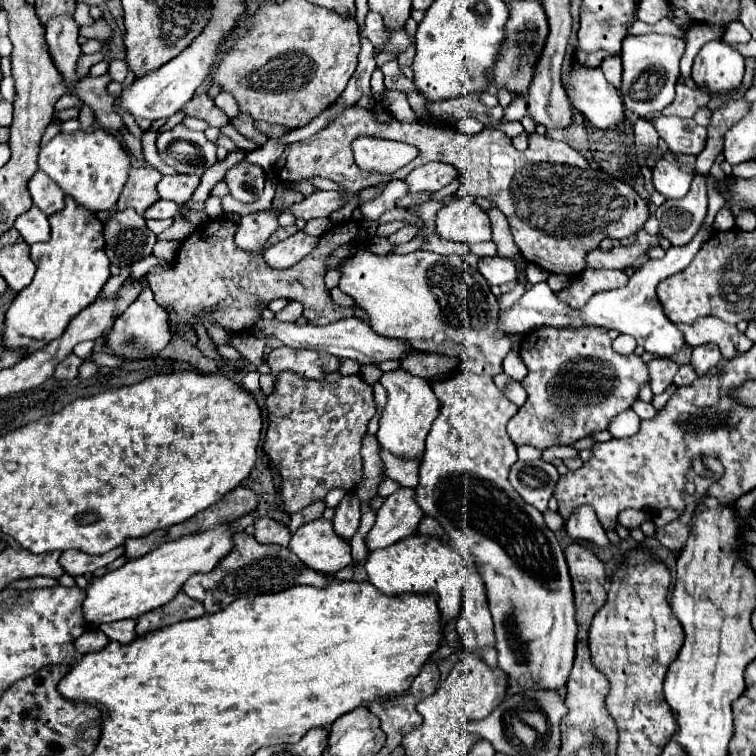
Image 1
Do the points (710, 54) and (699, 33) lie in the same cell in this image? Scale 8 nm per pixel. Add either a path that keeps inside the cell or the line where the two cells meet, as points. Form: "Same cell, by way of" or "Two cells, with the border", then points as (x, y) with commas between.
Two cells, with the border (691, 77), (691, 69), (693, 66), (694, 58), (702, 49), (702, 46), (705, 43), (715, 41), (715, 39), (723, 41)

